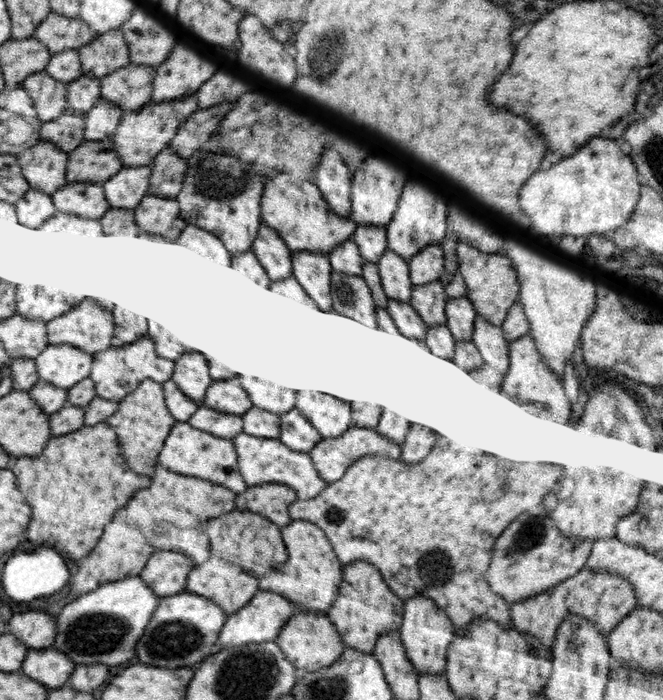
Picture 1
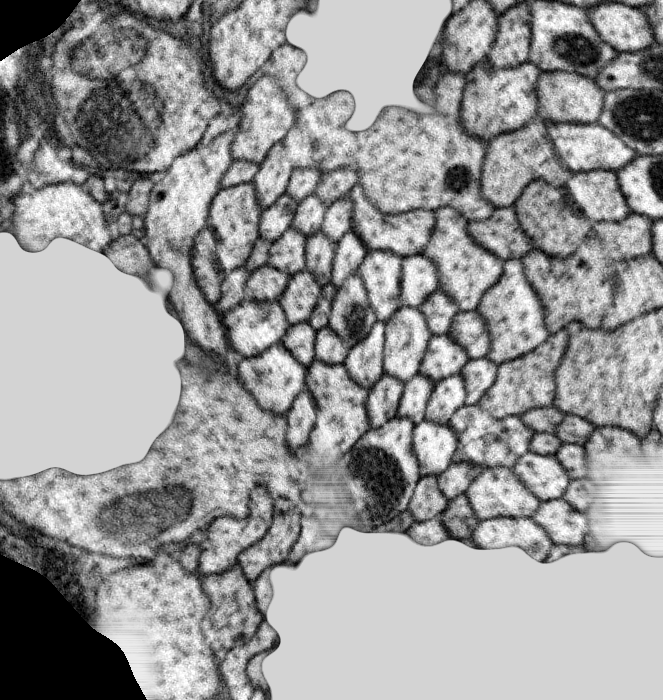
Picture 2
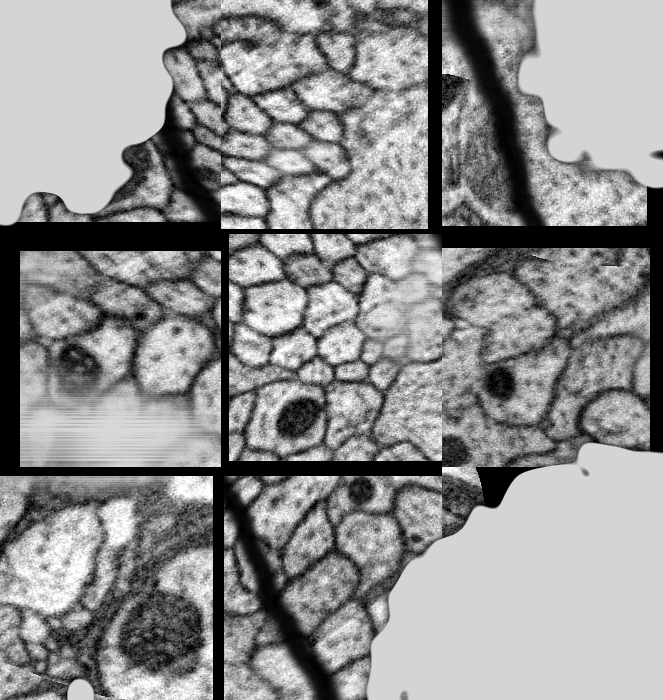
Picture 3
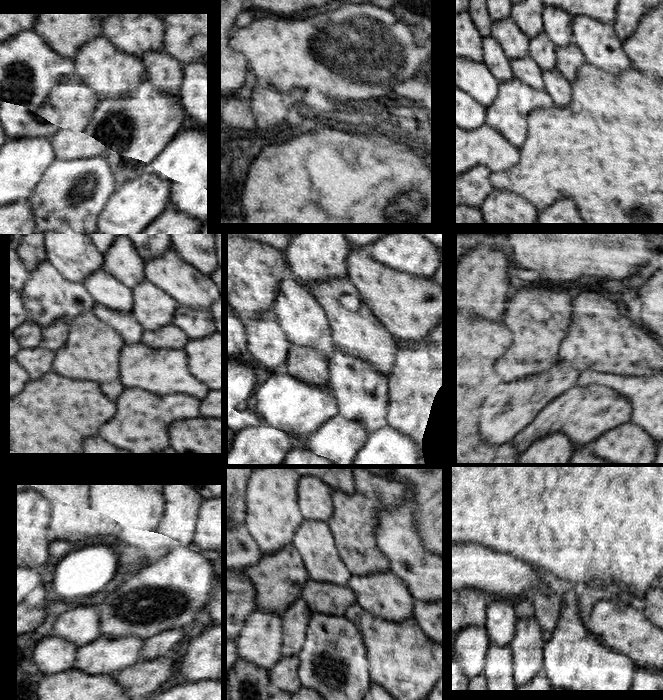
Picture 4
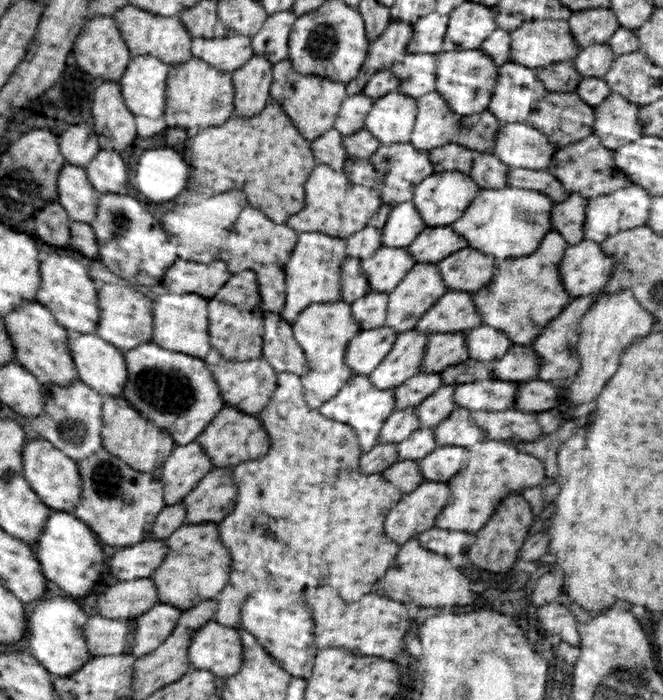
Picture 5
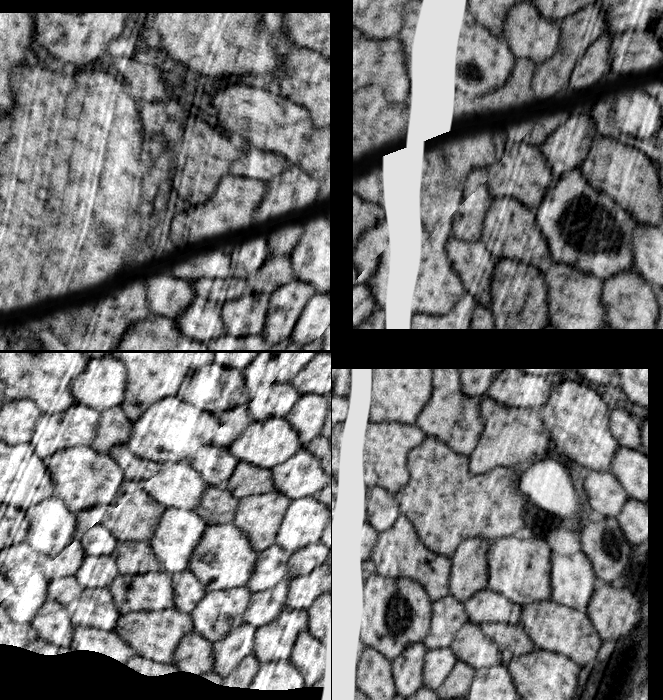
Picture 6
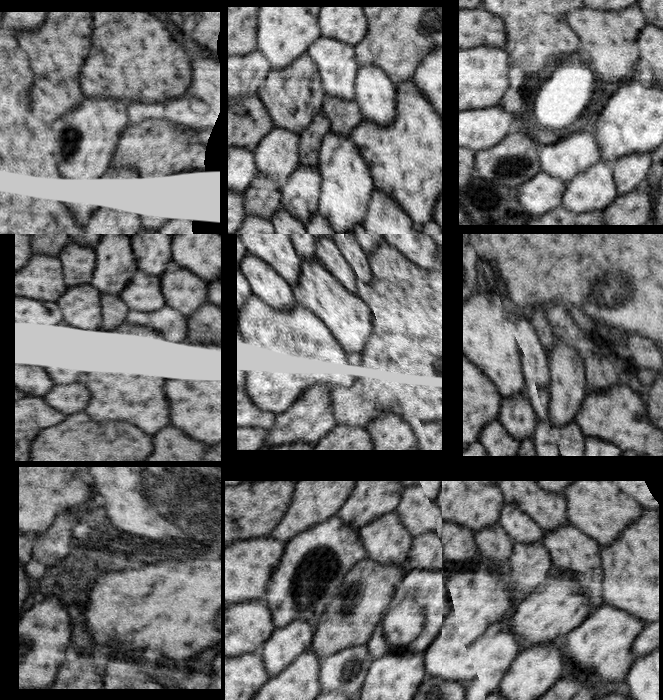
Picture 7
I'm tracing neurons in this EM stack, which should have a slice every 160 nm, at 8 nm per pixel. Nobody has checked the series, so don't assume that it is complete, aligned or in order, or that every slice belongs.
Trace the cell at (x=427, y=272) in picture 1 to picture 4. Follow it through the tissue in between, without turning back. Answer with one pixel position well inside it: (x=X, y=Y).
(x=528, y=646)

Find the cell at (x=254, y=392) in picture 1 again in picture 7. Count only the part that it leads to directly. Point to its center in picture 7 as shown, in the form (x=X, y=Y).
(x=214, y=255)

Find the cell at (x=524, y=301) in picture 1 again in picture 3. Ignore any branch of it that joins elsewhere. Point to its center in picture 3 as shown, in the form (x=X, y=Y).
(x=299, y=4)

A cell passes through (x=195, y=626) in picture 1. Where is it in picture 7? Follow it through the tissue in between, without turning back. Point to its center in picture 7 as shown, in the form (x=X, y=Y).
(x=244, y=628)

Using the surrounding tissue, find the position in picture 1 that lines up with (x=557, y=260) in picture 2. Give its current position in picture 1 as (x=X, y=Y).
(x=213, y=506)

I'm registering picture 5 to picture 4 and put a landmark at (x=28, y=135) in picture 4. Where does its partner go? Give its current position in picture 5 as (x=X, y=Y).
(x=121, y=368)

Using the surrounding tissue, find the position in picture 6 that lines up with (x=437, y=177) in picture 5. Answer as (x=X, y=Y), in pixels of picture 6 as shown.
(x=277, y=463)

